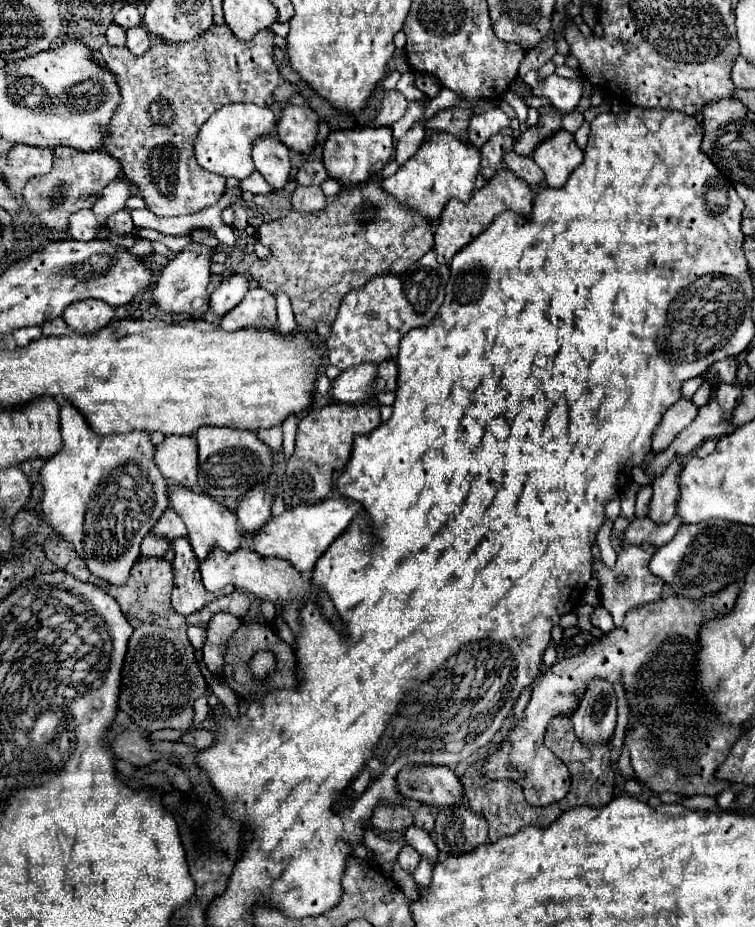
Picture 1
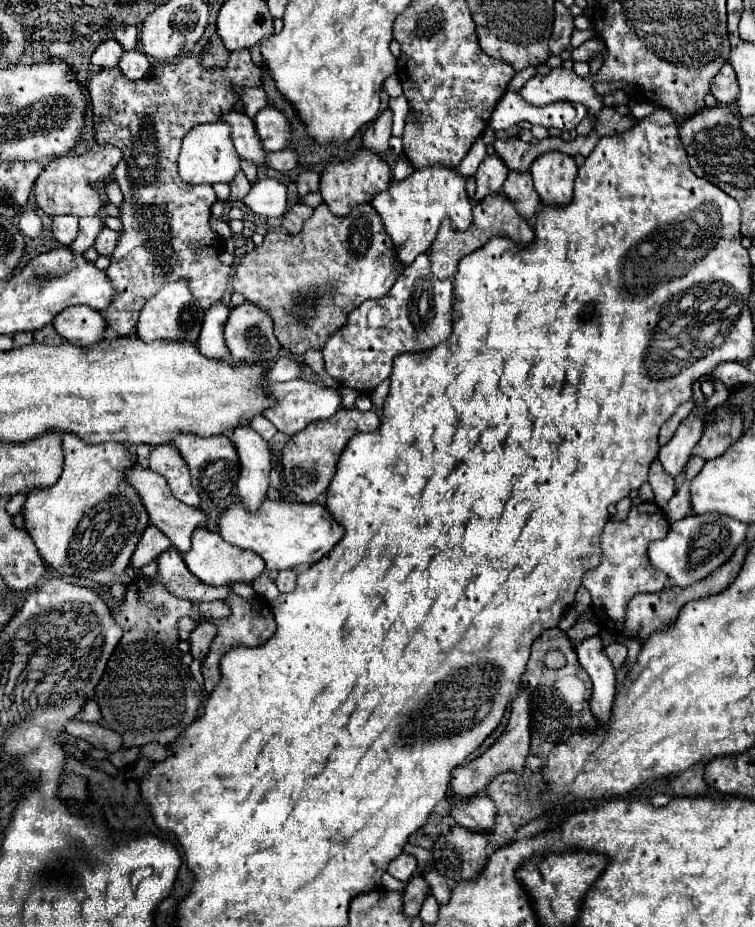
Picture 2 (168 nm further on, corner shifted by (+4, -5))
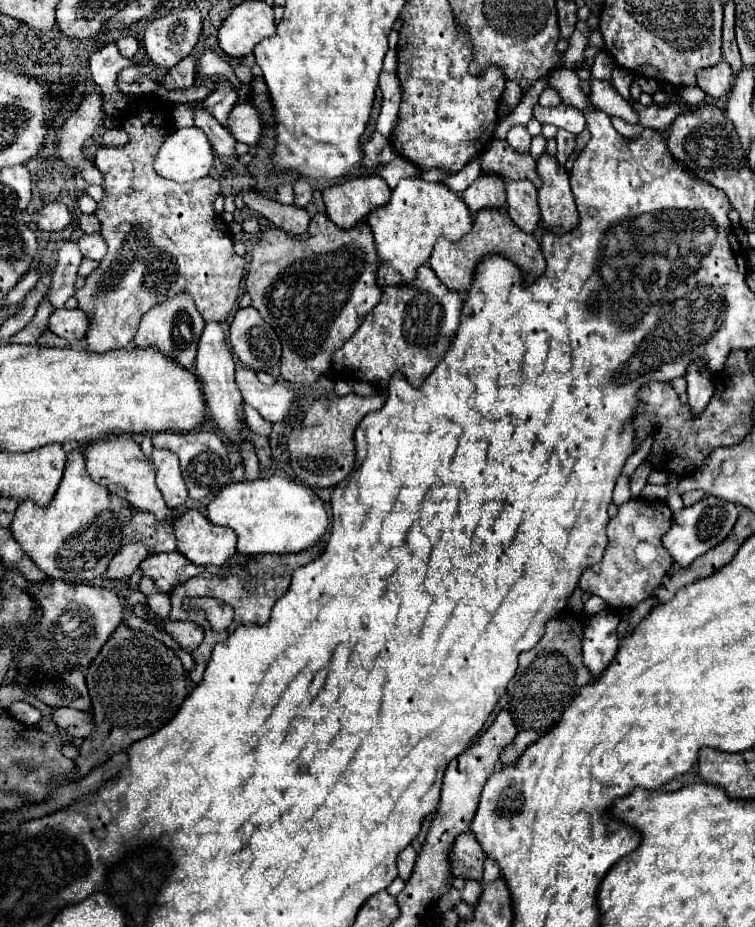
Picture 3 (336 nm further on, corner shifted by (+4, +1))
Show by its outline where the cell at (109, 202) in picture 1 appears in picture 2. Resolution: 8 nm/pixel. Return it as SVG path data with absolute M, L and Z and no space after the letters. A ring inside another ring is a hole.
M96 214L96 216L88 216L88 218L80 218L80 226L78 226L78 236L76 240L68 246L72 252L84 254L96 240L96 236L100 234L100 230L104 228L104 216Z

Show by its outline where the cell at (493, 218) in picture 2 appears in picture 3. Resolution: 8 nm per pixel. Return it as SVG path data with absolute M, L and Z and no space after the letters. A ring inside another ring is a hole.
M496 208L480 210L474 218L472 230L464 238L460 238L458 242L450 242L448 238L438 238L438 242L434 244L432 256L430 256L430 268L436 272L438 280L442 284L446 284L448 288L458 290L458 292L466 292L470 286L470 278L474 274L476 262L488 254L494 254L494 252L510 258L516 266L522 266L528 280L534 280L546 268L540 244L534 238L534 234L528 234L522 228L518 228L512 222L512 218L508 216L508 212L502 208L500 210L496 210Z

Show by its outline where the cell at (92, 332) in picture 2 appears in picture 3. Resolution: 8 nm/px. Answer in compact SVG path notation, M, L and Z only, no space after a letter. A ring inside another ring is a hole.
M60 308L54 310L54 314L50 316L50 330L62 338L66 338L68 342L74 340L84 340L88 326L90 324L90 316L76 308L76 310L68 310L68 308Z

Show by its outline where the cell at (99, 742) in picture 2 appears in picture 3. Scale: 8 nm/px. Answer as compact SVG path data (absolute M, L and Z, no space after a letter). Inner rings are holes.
M54 708L54 722L78 738L88 738L96 730L94 720L86 720L86 712L74 708Z

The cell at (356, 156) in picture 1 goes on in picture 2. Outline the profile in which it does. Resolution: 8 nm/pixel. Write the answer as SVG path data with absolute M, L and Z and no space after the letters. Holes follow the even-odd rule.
M362 148L362 150L358 150L358 154L352 160L346 160L340 164L334 162L334 164L326 166L322 180L320 180L320 194L332 214L348 216L350 208L354 208L358 204L372 202L372 198L378 192L388 190L390 182L392 182L392 172L390 172L390 166L382 160L382 156L372 154L366 148Z

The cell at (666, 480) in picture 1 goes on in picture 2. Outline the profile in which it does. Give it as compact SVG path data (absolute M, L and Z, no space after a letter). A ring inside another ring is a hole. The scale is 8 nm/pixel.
M694 384L694 390L692 390L692 398L696 402L694 406L694 412L678 426L676 434L672 436L672 440L662 446L660 454L658 454L658 460L662 462L664 470L676 478L682 474L688 458L690 458L690 452L692 448L698 444L700 436L702 436L702 428L704 428L704 394L700 390L700 384Z

